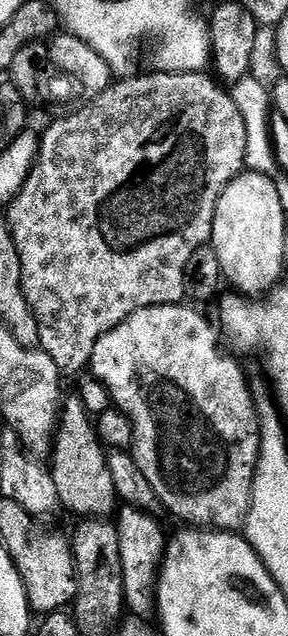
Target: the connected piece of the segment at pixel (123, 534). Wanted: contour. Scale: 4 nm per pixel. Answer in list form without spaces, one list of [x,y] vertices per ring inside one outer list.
[[[139,507],[124,508],[124,513],[118,514],[117,532],[119,534],[119,550],[121,551],[121,563],[123,564],[123,596],[125,605],[128,610],[131,609],[132,614],[143,615],[139,613],[147,613],[156,608],[157,605],[157,586],[161,581],[161,566],[164,564],[165,558],[169,552],[169,537],[163,534],[163,529],[159,526],[159,521],[150,512],[144,511]]]

